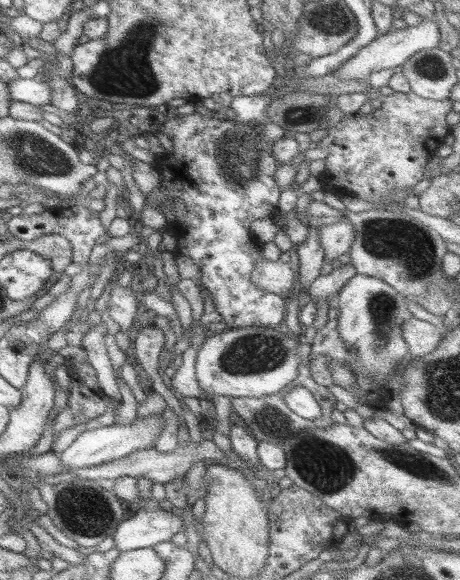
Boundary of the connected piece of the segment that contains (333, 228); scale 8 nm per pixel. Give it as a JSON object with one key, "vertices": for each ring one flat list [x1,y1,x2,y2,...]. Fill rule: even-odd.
{"vertices":[[348,219,344,222,334,223,334,225,320,226,319,242,324,252,321,275,328,275,334,270,332,261,349,251,355,237,354,227]]}

